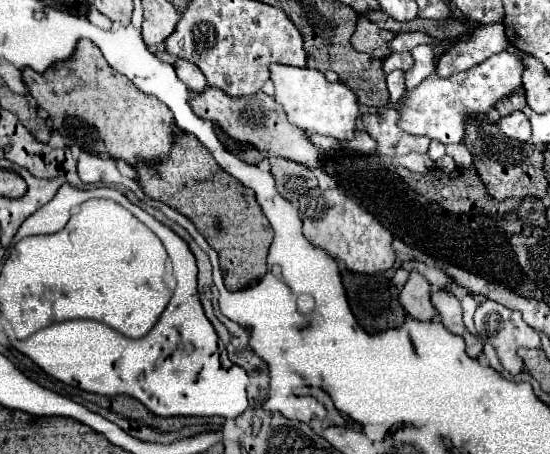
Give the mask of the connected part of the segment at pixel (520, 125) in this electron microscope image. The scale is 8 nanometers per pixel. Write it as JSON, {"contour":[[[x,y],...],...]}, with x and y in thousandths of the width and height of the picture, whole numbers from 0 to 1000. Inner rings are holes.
{"contour":[[[933,247],[933,251],[918,256],[918,260],[907,260],[904,278],[929,308],[955,313],[965,300],[965,278],[962,278],[962,264],[958,264],[958,256],[951,247]]]}

